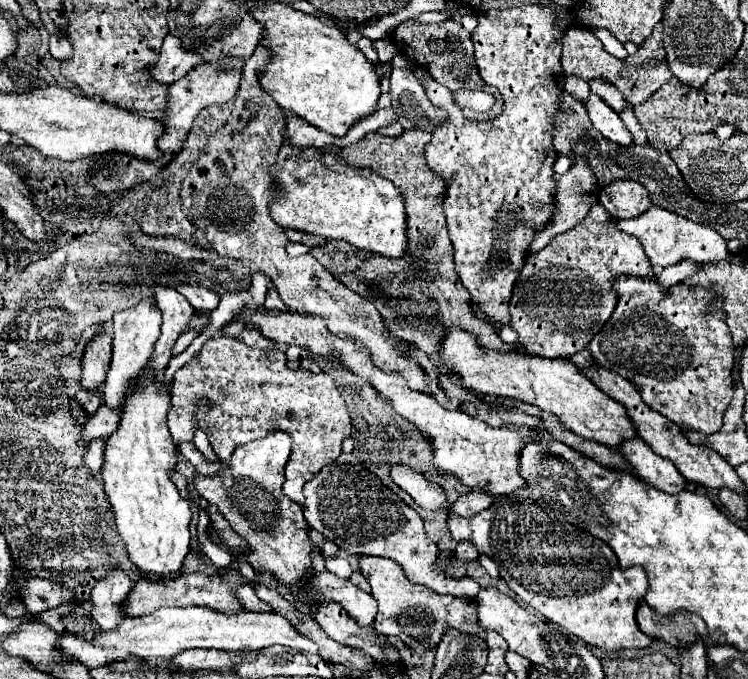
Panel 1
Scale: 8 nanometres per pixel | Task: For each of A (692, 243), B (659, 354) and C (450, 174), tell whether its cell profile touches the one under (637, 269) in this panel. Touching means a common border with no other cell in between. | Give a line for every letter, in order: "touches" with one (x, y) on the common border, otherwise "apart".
A: touches (639, 243)
B: touches (616, 299)
C: touches (513, 286)

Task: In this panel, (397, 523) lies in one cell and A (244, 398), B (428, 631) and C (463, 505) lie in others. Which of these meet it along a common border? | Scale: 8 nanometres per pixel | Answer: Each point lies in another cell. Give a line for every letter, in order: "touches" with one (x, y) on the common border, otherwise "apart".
A: touches (314, 475)
B: touches (402, 568)
C: apart

